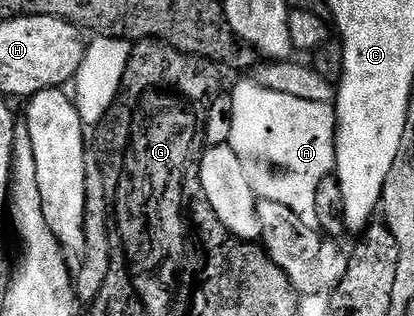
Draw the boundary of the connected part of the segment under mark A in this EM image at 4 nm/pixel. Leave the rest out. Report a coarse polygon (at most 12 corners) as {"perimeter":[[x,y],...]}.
{"perimeter":[[231,90],[228,147],[261,200],[315,228],[336,109]]}

